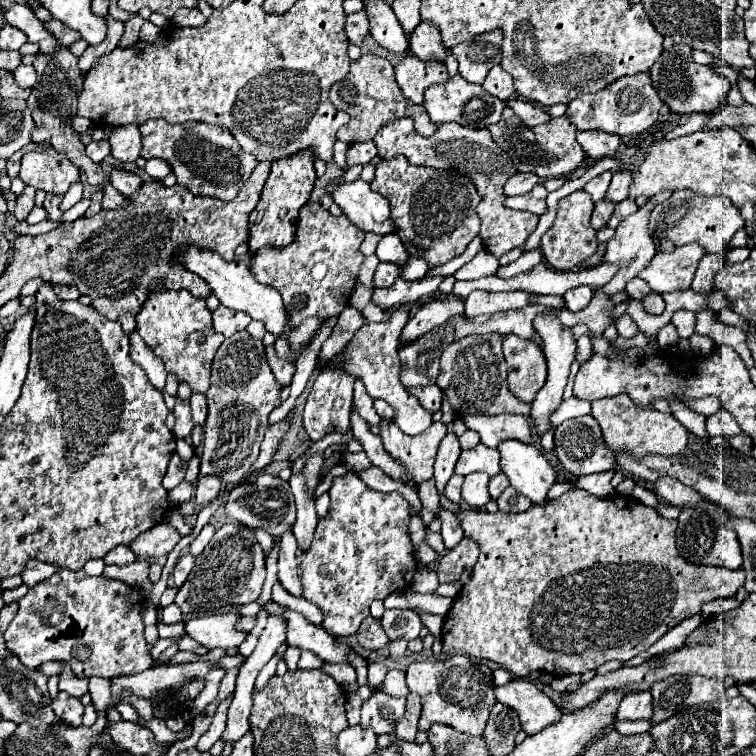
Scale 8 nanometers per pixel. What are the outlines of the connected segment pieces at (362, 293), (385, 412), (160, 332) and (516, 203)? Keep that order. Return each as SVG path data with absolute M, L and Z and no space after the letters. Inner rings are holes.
M357 282L355 292L351 294L351 304L353 304L357 310L363 310L365 304L371 300L371 294L373 294L373 288L367 288L367 286L363 286L361 282Z
M375 399L373 405L380 417L389 421L392 421L394 419L395 412L393 408L388 405L384 400Z
M185 289L153 292L137 314L137 332L153 354L165 362L167 372L173 372L179 382L187 382L193 392L207 392L211 362L225 336L213 330L211 312L203 298Z
M537 184L531 192L521 194L521 196L513 196L513 198L505 198L505 206L511 210L527 210L531 214L541 216L545 212L545 198L547 198L547 190L543 184Z

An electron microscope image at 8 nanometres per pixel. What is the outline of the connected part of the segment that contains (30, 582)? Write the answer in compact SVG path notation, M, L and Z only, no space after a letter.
M29 560L25 570L21 572L21 578L23 582L31 588L35 584L39 584L39 580L45 580L47 576L51 576L53 572L57 570L57 566L51 566L51 564L43 564L39 560Z

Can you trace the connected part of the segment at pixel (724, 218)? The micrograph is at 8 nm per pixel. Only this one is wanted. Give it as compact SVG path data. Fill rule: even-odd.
M677 190L671 194L669 200L663 204L657 204L651 212L649 228L655 234L655 240L659 242L661 238L669 238L675 246L679 244L689 244L689 242L699 242L703 248L707 248L707 254L721 252L727 242L733 238L733 234L743 228L745 220L739 214L739 208L727 198L727 196L711 196L703 198L693 190Z

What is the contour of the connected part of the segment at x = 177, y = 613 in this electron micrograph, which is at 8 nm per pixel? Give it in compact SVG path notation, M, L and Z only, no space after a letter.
M171 604L171 606L161 610L161 618L165 624L175 624L175 622L183 620L183 614L181 614L181 608L177 604Z

